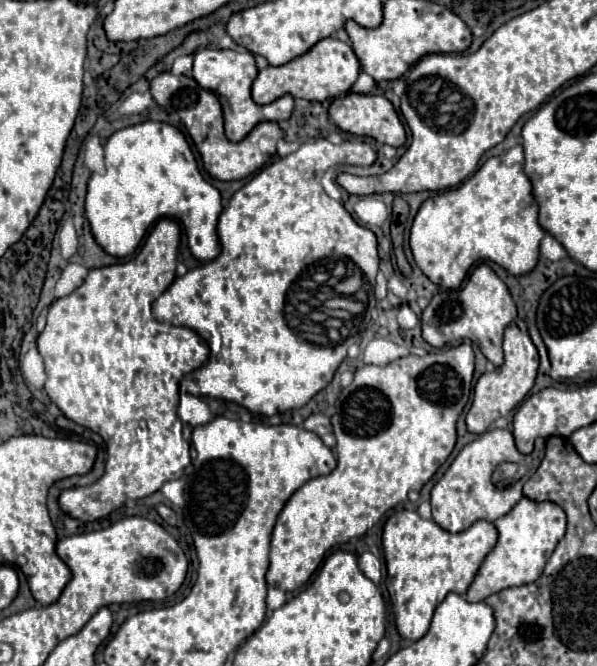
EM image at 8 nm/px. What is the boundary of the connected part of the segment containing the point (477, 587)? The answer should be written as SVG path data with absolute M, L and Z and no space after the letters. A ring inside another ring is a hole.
M522 497L510 513L494 521L498 529L498 541L494 549L486 555L484 563L480 565L472 585L466 591L468 601L484 601L488 595L498 593L508 587L526 585L540 577L548 557L552 555L558 541L564 537L566 531L566 513L560 505L552 501L532 501Z

